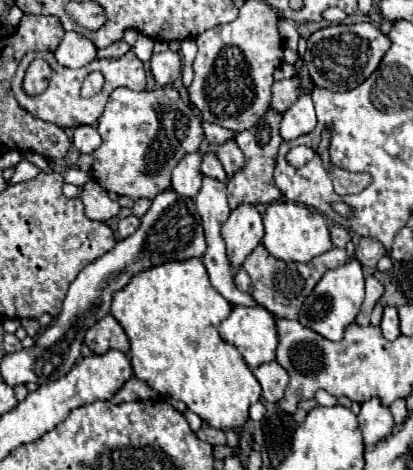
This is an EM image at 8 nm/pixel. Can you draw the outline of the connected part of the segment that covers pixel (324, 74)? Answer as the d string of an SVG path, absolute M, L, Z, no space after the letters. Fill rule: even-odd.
M363 20L357 24L335 24L323 30L317 30L307 40L305 62L311 74L311 80L319 88L333 92L347 92L359 86L381 62L389 50L391 40L375 24Z

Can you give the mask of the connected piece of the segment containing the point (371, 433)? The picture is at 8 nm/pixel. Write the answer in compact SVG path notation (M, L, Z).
M371 398L361 404L359 424L365 438L365 446L373 446L375 442L387 438L393 432L393 416L387 406L379 402L379 398Z

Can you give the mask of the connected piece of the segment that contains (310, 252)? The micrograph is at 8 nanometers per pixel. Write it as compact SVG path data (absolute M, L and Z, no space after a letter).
M293 202L269 204L263 214L263 226L265 226L263 246L275 258L285 260L285 262L311 262L319 254L325 254L327 250L333 248L327 220L319 212L313 212L303 204L293 204Z

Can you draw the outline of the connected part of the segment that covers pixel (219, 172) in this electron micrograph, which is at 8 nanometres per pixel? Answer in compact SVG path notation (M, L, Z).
M205 154L205 156L203 156L201 172L203 172L205 176L209 176L209 178L219 180L219 182L225 182L225 180L227 180L227 174L225 174L225 170L223 170L223 166L221 166L221 162L217 160L215 154Z

